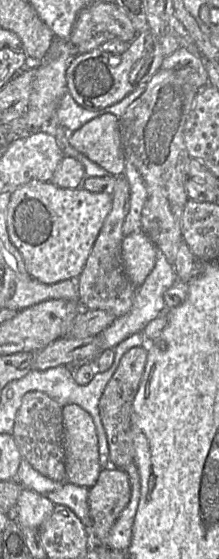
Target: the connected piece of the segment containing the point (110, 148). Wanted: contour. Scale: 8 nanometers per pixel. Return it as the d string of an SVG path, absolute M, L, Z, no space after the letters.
M104 114L68 135L73 148L115 177L123 175L126 165L118 121L115 115Z

